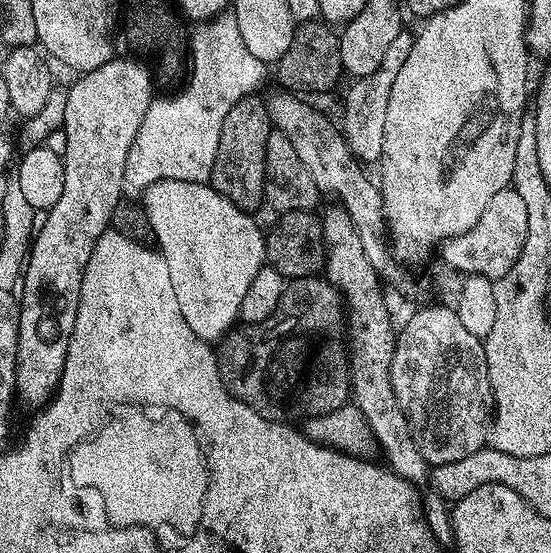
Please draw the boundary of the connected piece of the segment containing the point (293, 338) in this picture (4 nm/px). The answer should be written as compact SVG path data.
M326 277L292 278L284 285L273 316L264 322L243 324L232 329L218 347L217 357L219 374L229 393L271 422L299 424L302 418L310 420L325 416L348 405L352 393L344 296Z

